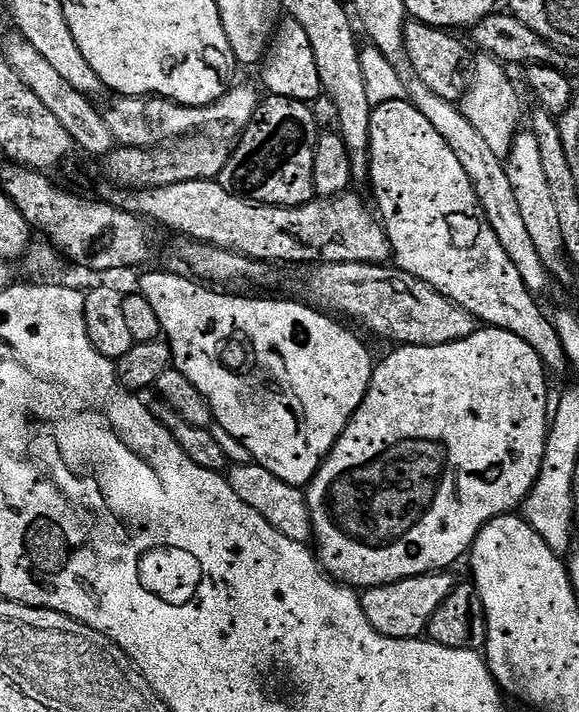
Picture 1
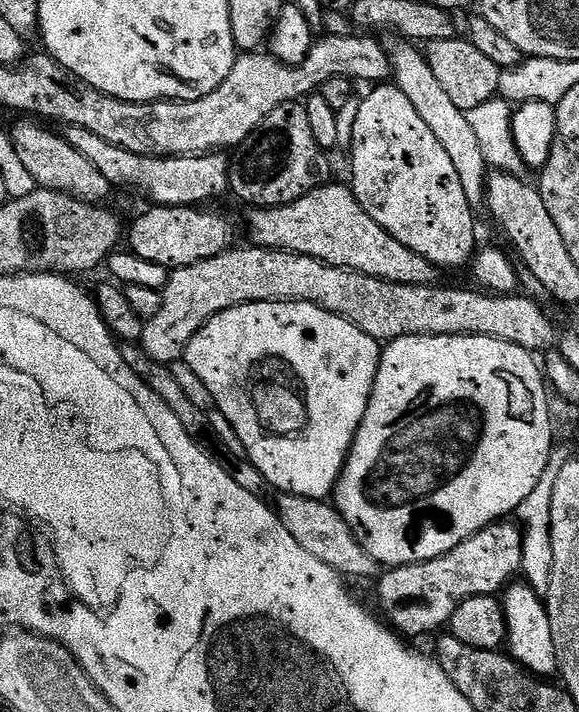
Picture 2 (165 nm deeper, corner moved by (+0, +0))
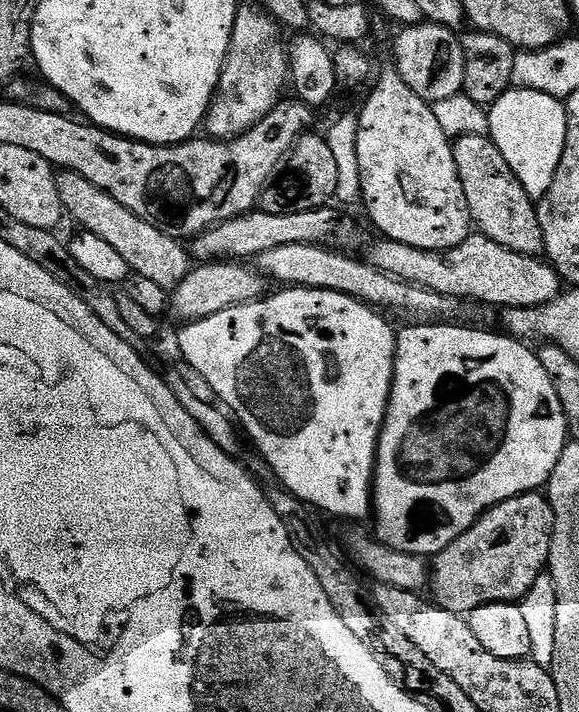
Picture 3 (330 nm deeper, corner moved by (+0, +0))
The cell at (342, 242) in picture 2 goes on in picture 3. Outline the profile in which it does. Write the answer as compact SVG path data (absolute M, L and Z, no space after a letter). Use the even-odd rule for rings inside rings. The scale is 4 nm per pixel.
M483 234L469 235L467 240L444 252L423 252L397 240L377 239L366 260L378 270L399 280L463 300L500 304L505 308L537 308L548 304L562 291L562 281L555 268L540 256L518 254Z

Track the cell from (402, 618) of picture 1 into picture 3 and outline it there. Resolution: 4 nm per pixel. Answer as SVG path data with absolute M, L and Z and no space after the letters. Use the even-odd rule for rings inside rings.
M539 491L524 492L494 506L484 513L470 530L466 530L453 544L446 546L446 550L442 550L439 556L435 557L434 571L430 576L430 589L432 588L433 592L431 595L435 603L450 612L467 614L483 604L523 600L536 579L545 575L553 534L554 510L547 495Z

